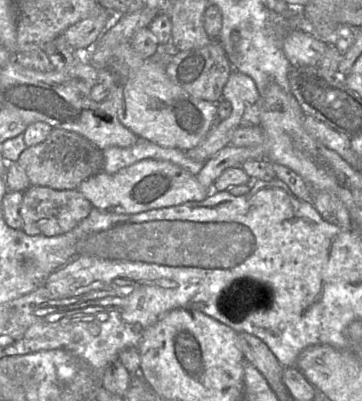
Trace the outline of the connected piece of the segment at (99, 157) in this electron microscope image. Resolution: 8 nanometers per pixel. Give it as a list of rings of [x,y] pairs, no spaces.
[[[53,128],[44,142],[27,147],[19,156],[16,164],[24,170],[31,186],[73,190],[77,189],[87,178],[103,171],[104,156],[101,150],[84,137]]]

